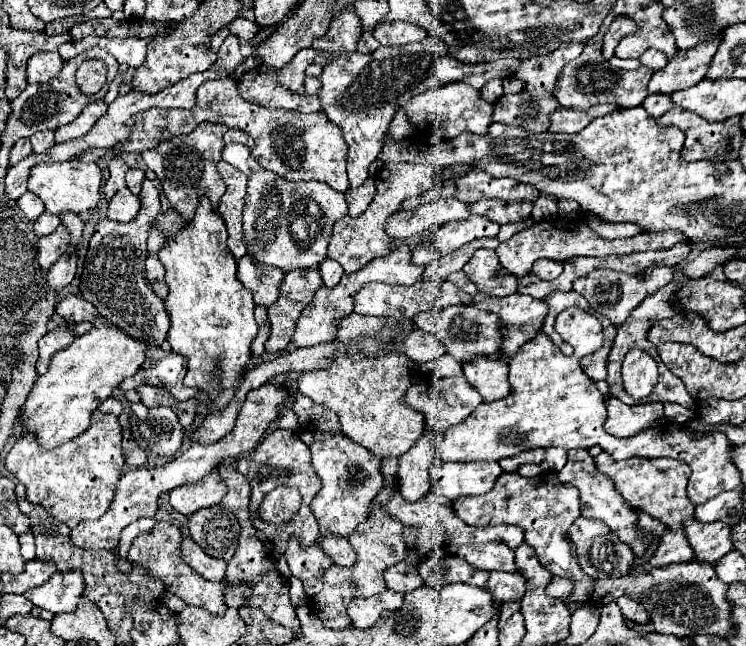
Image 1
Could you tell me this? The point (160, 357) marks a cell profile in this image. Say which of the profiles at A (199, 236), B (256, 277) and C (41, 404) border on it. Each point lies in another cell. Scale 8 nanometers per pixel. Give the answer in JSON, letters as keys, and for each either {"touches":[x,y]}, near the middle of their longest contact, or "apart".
{"A":{"touches":[186,370]},"B":"apart","C":{"touches":[138,368]}}

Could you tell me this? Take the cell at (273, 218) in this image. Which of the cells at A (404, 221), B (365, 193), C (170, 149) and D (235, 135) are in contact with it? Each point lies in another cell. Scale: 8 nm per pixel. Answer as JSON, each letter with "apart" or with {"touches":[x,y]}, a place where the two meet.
{"A":"apart","B":{"touches":[346,203]},"C":{"touches":[221,151]},"D":{"touches":[240,143]}}

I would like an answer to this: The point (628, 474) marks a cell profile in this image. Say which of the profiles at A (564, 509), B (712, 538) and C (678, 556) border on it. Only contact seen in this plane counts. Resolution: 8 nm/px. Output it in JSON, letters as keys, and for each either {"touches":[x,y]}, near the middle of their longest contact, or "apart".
{"A":"apart","B":{"touches":[687,522]},"C":{"touches":[675,531]}}

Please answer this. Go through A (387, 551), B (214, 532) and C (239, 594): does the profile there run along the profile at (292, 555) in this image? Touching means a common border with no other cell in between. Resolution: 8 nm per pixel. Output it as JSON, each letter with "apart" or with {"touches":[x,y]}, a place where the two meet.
{"A":{"touches":[323,582]},"B":"apart","C":"apart"}

